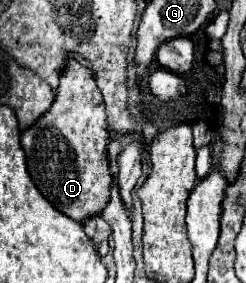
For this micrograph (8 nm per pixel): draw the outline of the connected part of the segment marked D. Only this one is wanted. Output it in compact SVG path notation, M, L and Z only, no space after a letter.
M68 58L54 104L22 132L22 148L26 152L28 172L40 192L60 208L60 212L78 222L100 214L108 202L112 186L112 170L106 154L108 140L104 100L96 86L94 72L80 66L74 58Z

